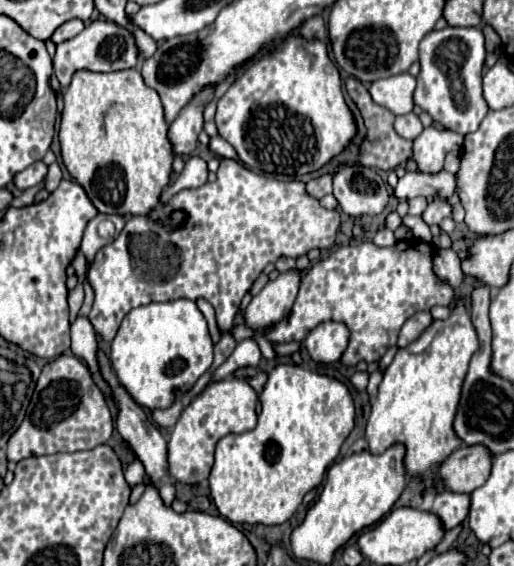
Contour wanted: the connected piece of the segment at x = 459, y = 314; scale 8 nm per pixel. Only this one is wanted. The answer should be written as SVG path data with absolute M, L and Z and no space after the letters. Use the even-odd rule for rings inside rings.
M458 297L448 319L434 319L416 341L398 349L394 361L384 371L378 397L366 425L370 453L382 453L392 443L406 445L406 471L424 475L430 465L444 461L460 439L454 435L452 421L460 401L462 381L468 363L478 349L478 335L466 307L466 299Z

